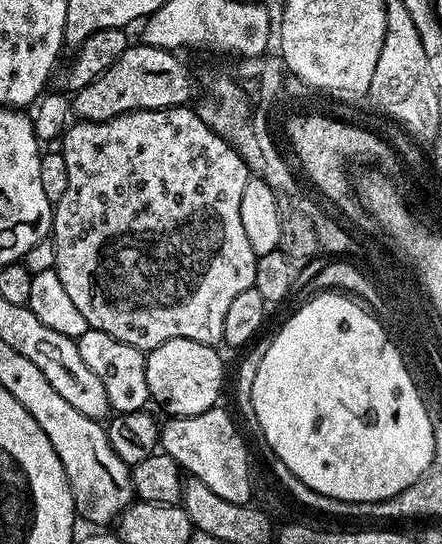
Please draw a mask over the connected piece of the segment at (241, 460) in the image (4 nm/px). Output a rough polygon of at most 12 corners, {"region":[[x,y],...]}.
{"region":[[223,405],[168,418],[161,451],[217,497],[251,503],[251,463]]}

